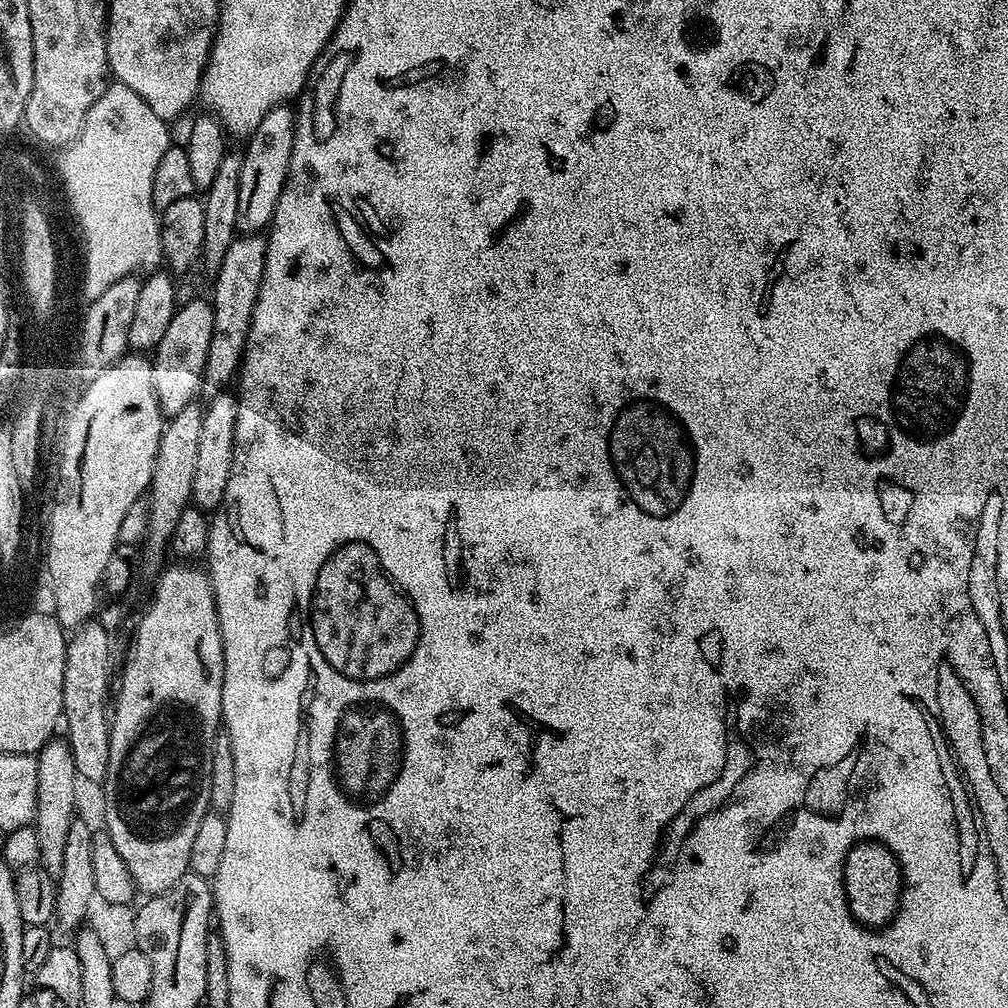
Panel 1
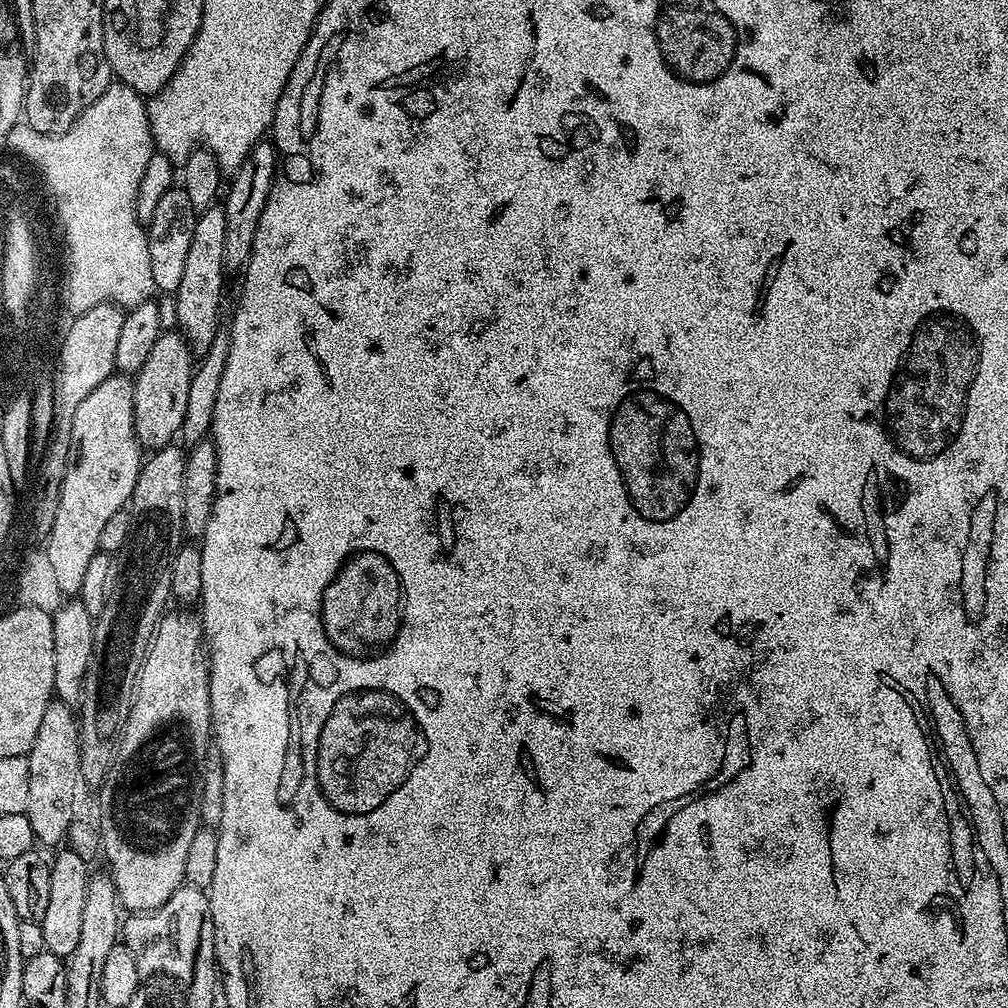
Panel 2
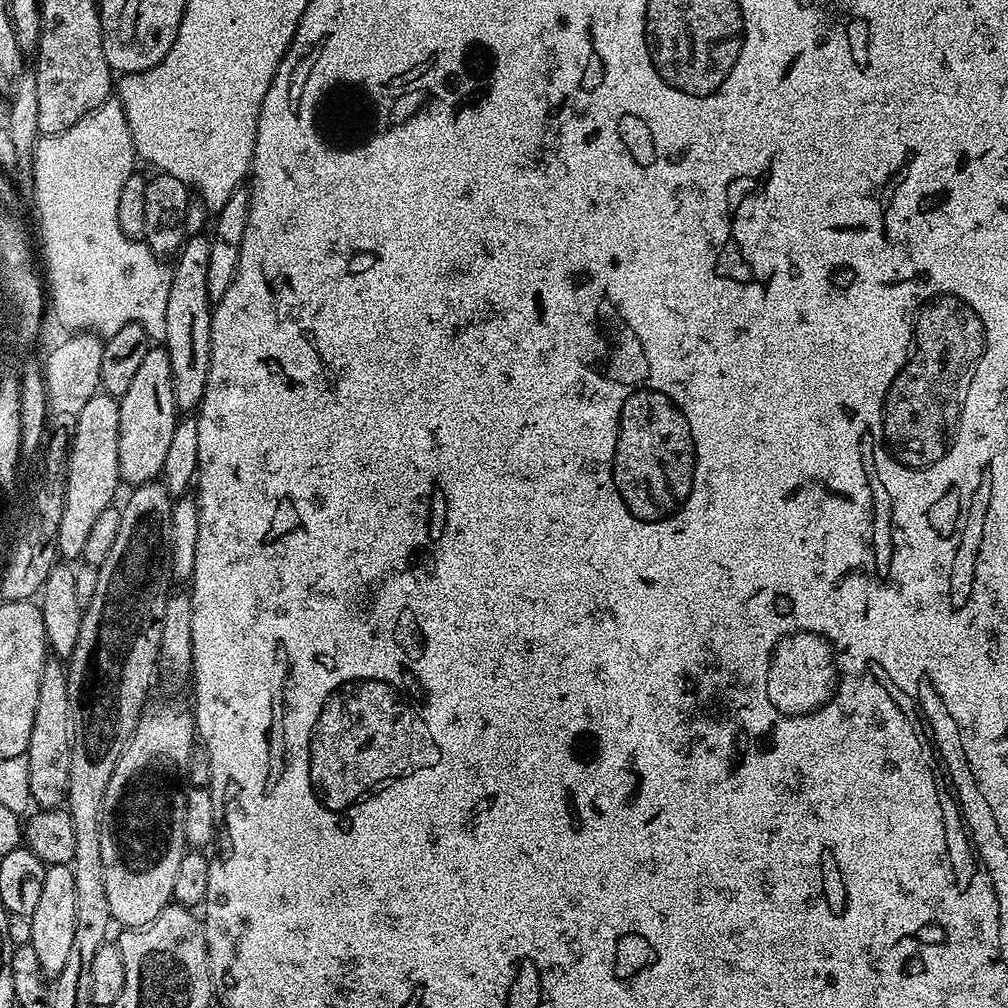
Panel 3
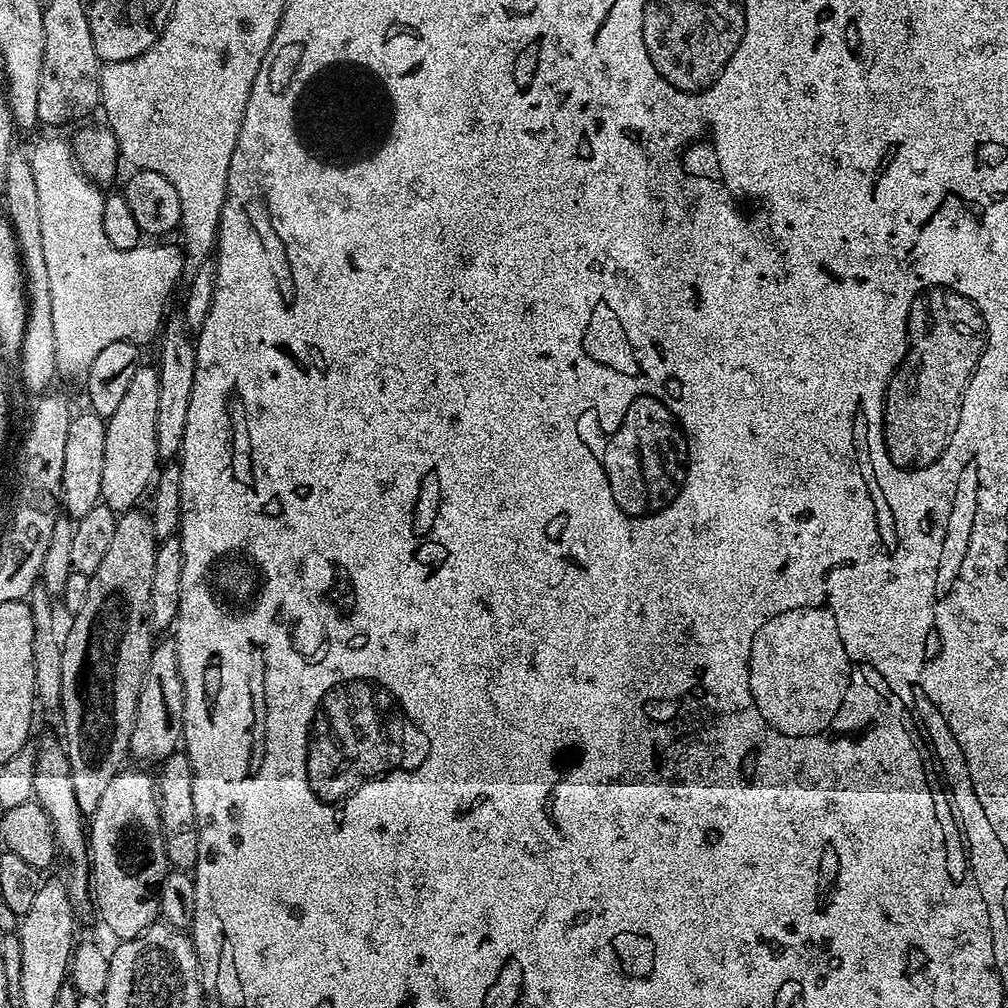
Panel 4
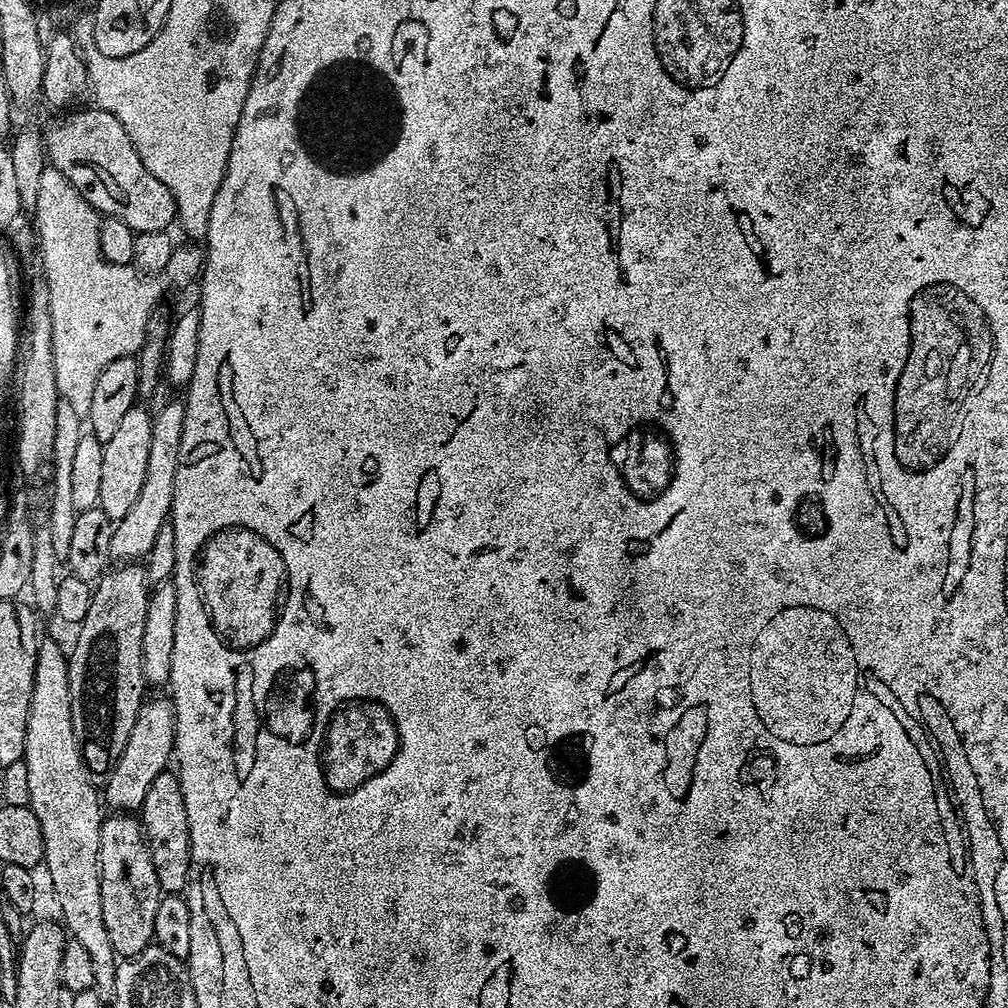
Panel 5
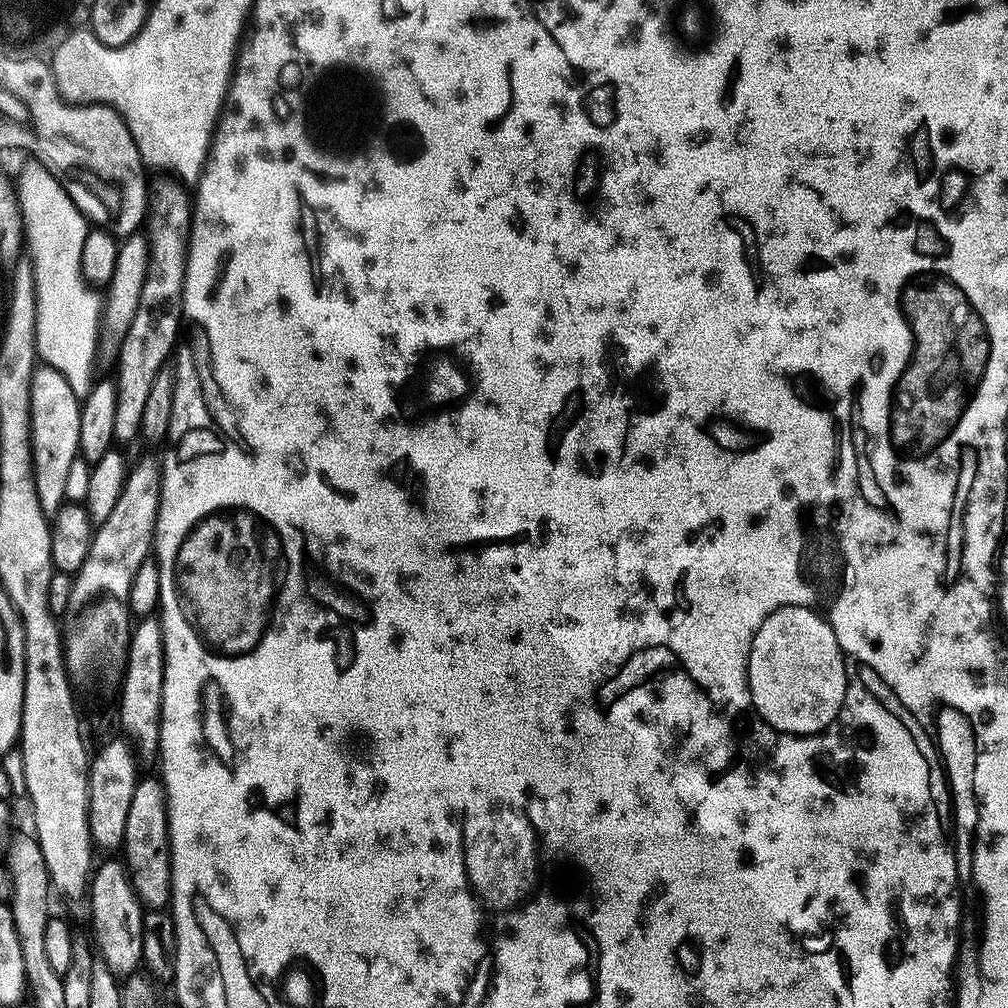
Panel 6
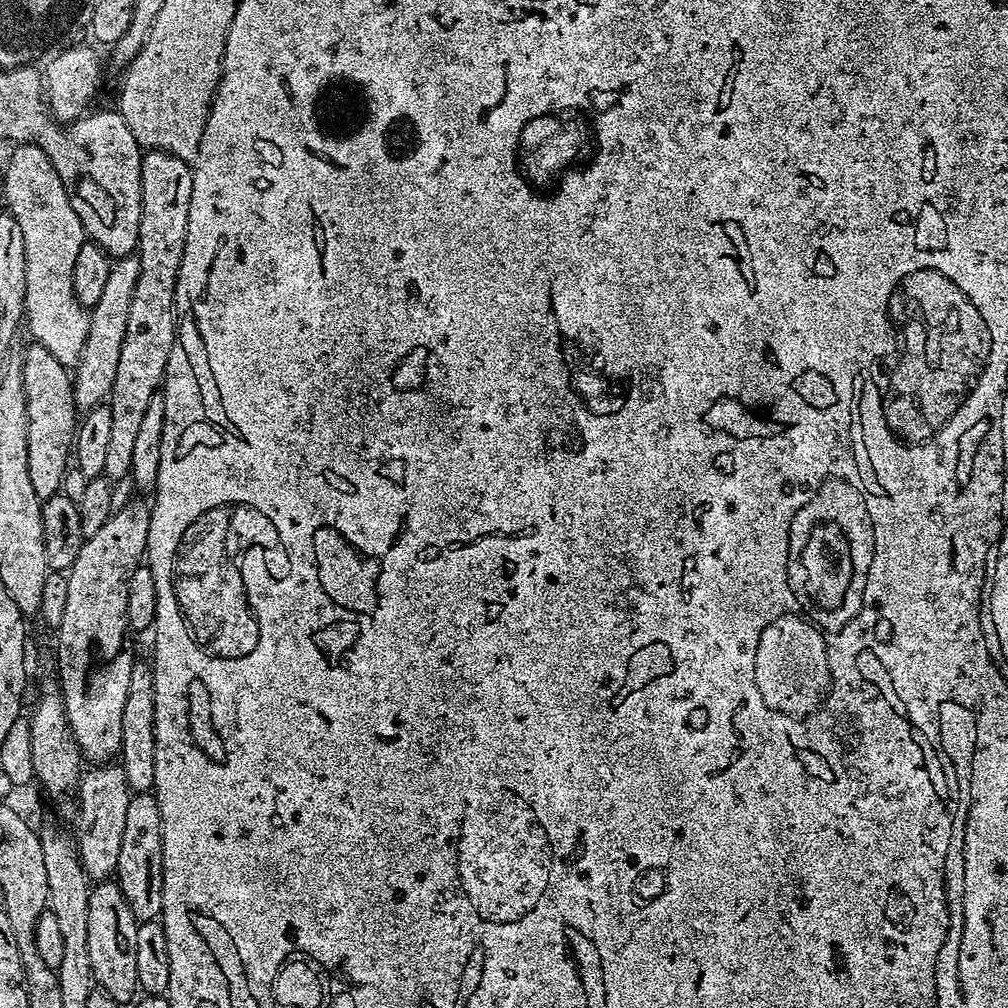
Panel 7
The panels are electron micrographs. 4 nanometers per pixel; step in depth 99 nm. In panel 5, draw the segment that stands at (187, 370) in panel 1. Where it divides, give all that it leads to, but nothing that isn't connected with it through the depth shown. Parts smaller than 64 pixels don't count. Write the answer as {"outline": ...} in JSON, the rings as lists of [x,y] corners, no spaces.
{"outline":[[[133,406],[122,414],[122,422],[114,429],[109,440],[103,441],[102,478],[98,481],[98,507],[108,515],[109,520],[120,520],[130,510],[138,498],[138,490],[142,488],[145,477],[146,458],[149,457],[150,430],[152,416],[144,408]]]}

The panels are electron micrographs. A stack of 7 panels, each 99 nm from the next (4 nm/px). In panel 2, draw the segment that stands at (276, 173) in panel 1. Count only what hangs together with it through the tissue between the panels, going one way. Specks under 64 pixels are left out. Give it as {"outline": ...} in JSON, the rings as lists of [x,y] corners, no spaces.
{"outline":[[[265,138],[255,144],[250,150],[250,154],[246,154],[246,162],[242,162],[240,169],[231,177],[232,185],[229,188],[227,185],[222,207],[226,214],[224,266],[229,273],[236,271],[239,273],[248,263],[254,246],[254,230],[258,230],[258,218],[262,218],[262,210],[268,201],[277,167],[276,145],[272,143],[271,139]]]}

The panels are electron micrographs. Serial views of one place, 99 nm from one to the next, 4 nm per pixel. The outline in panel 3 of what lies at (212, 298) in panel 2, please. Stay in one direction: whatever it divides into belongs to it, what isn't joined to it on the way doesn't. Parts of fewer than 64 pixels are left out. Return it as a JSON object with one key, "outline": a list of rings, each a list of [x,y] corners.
{"outline":[[[207,235],[190,236],[178,249],[176,264],[171,265],[170,295],[166,298],[166,338],[163,348],[170,358],[174,382],[174,402],[184,414],[197,411],[210,374],[210,326],[213,301],[206,294],[206,274],[210,263],[210,239]]]}

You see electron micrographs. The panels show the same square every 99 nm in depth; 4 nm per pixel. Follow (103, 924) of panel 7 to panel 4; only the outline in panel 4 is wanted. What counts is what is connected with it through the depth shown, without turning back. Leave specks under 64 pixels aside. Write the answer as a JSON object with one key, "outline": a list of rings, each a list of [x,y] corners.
{"outline":[[[122,770],[102,793],[98,810],[90,817],[90,892],[100,907],[100,920],[116,935],[117,941],[132,940],[157,923],[160,914],[160,884],[169,872],[164,827],[160,821],[160,798],[156,780],[148,772]]]}

